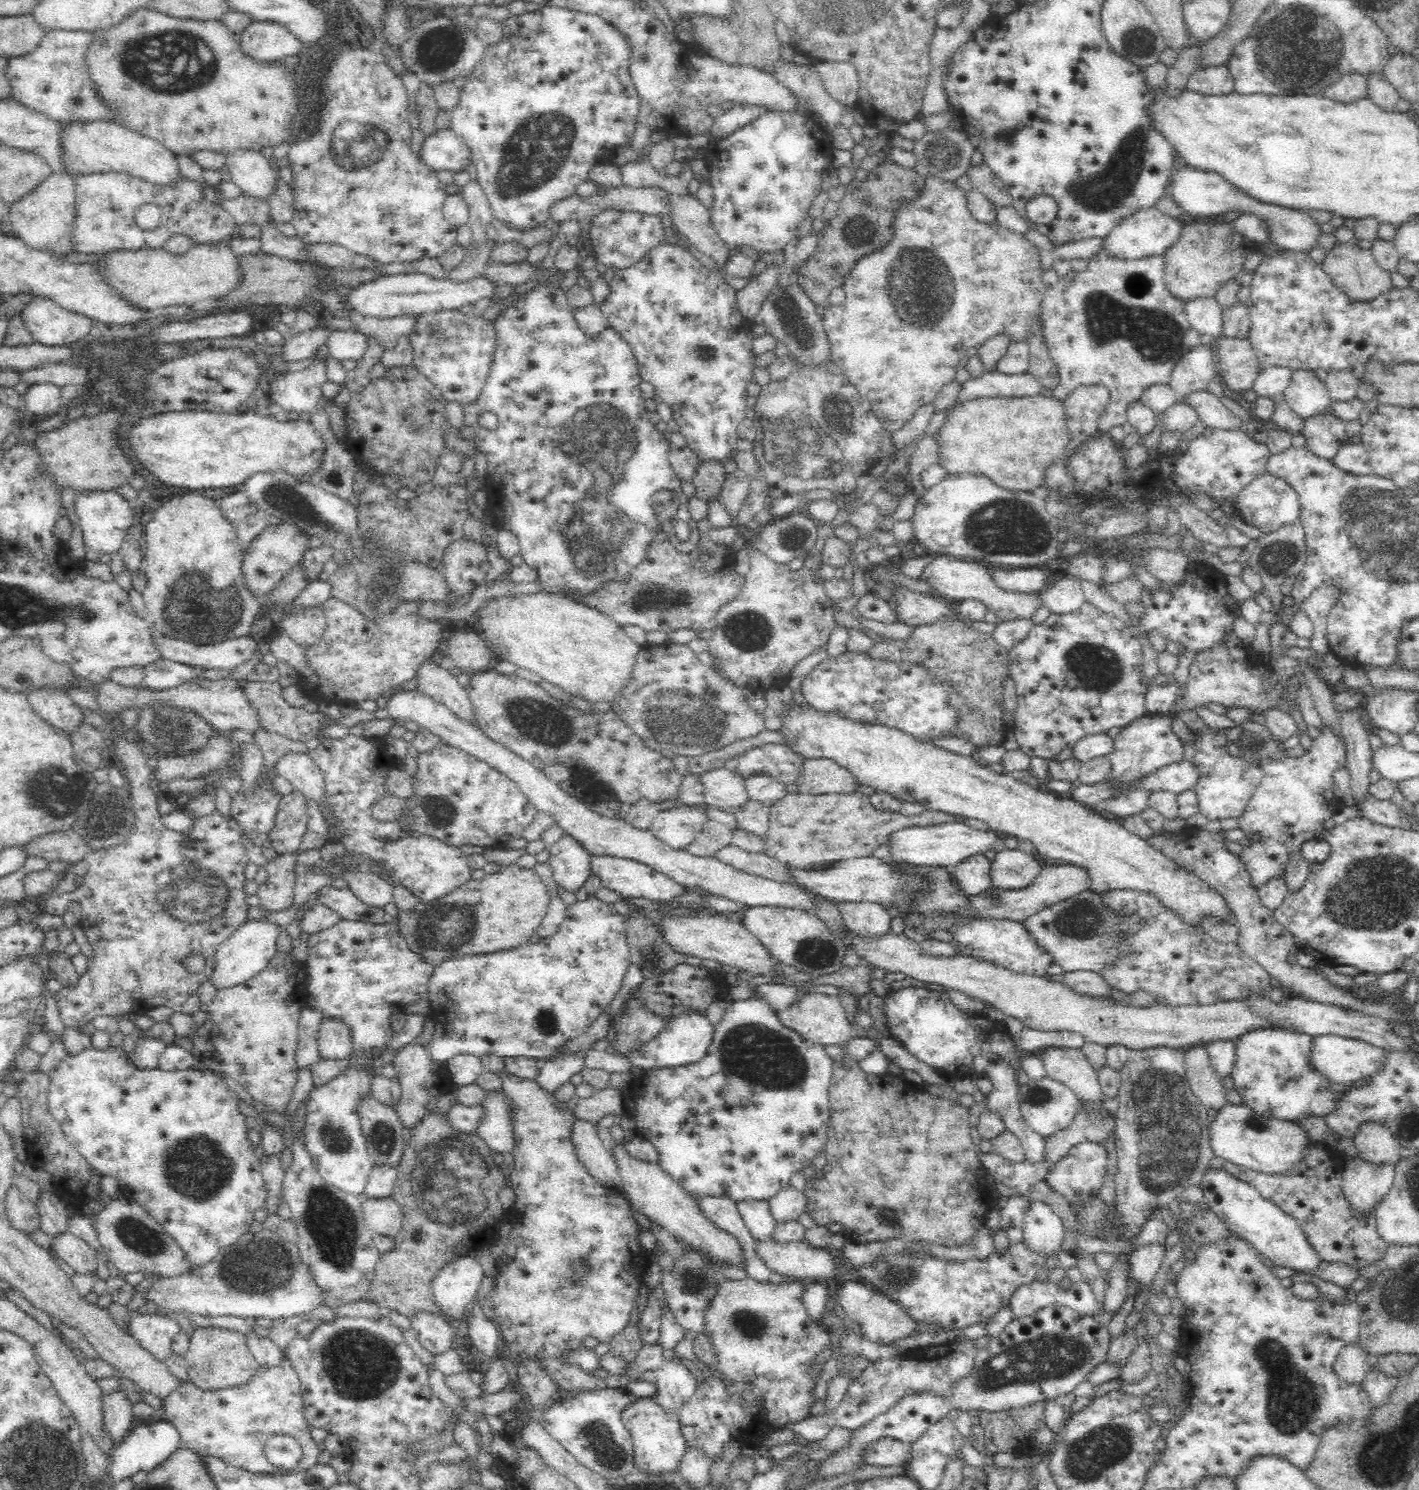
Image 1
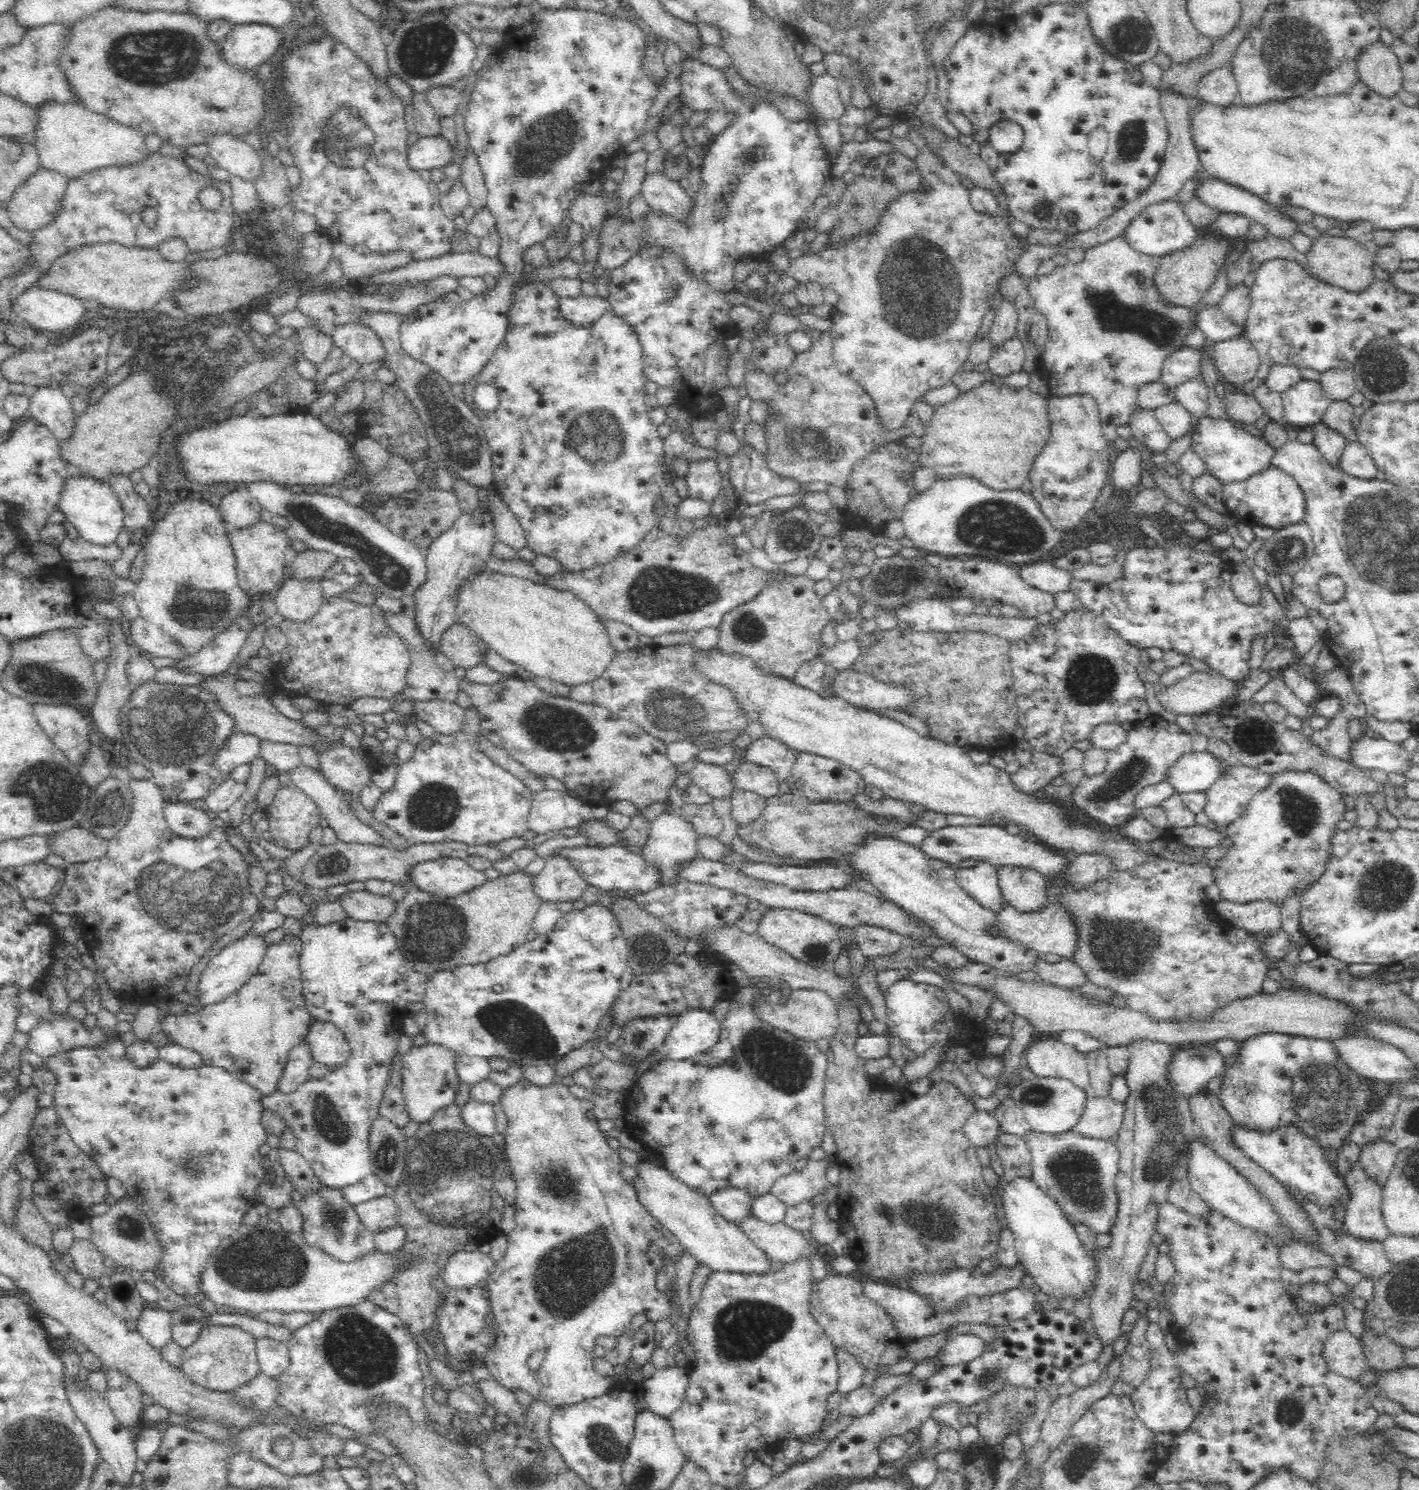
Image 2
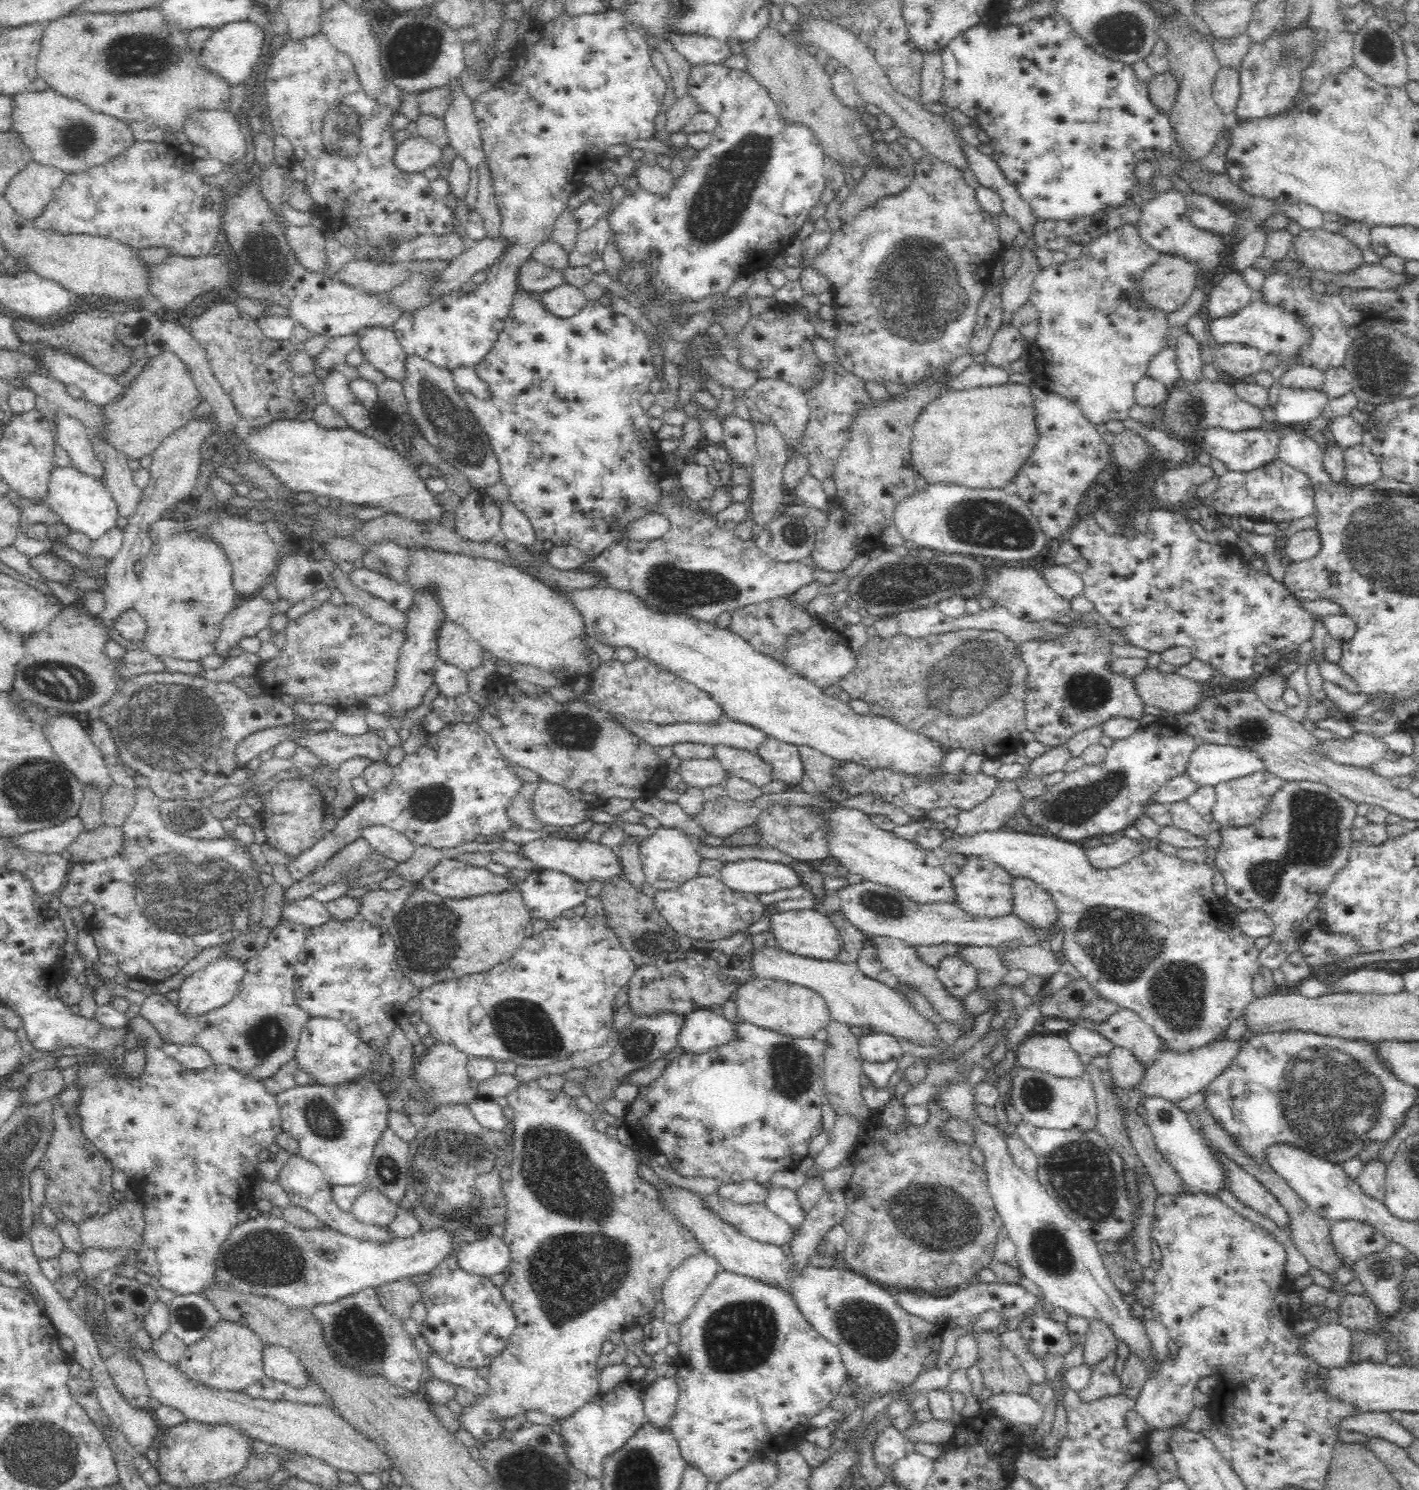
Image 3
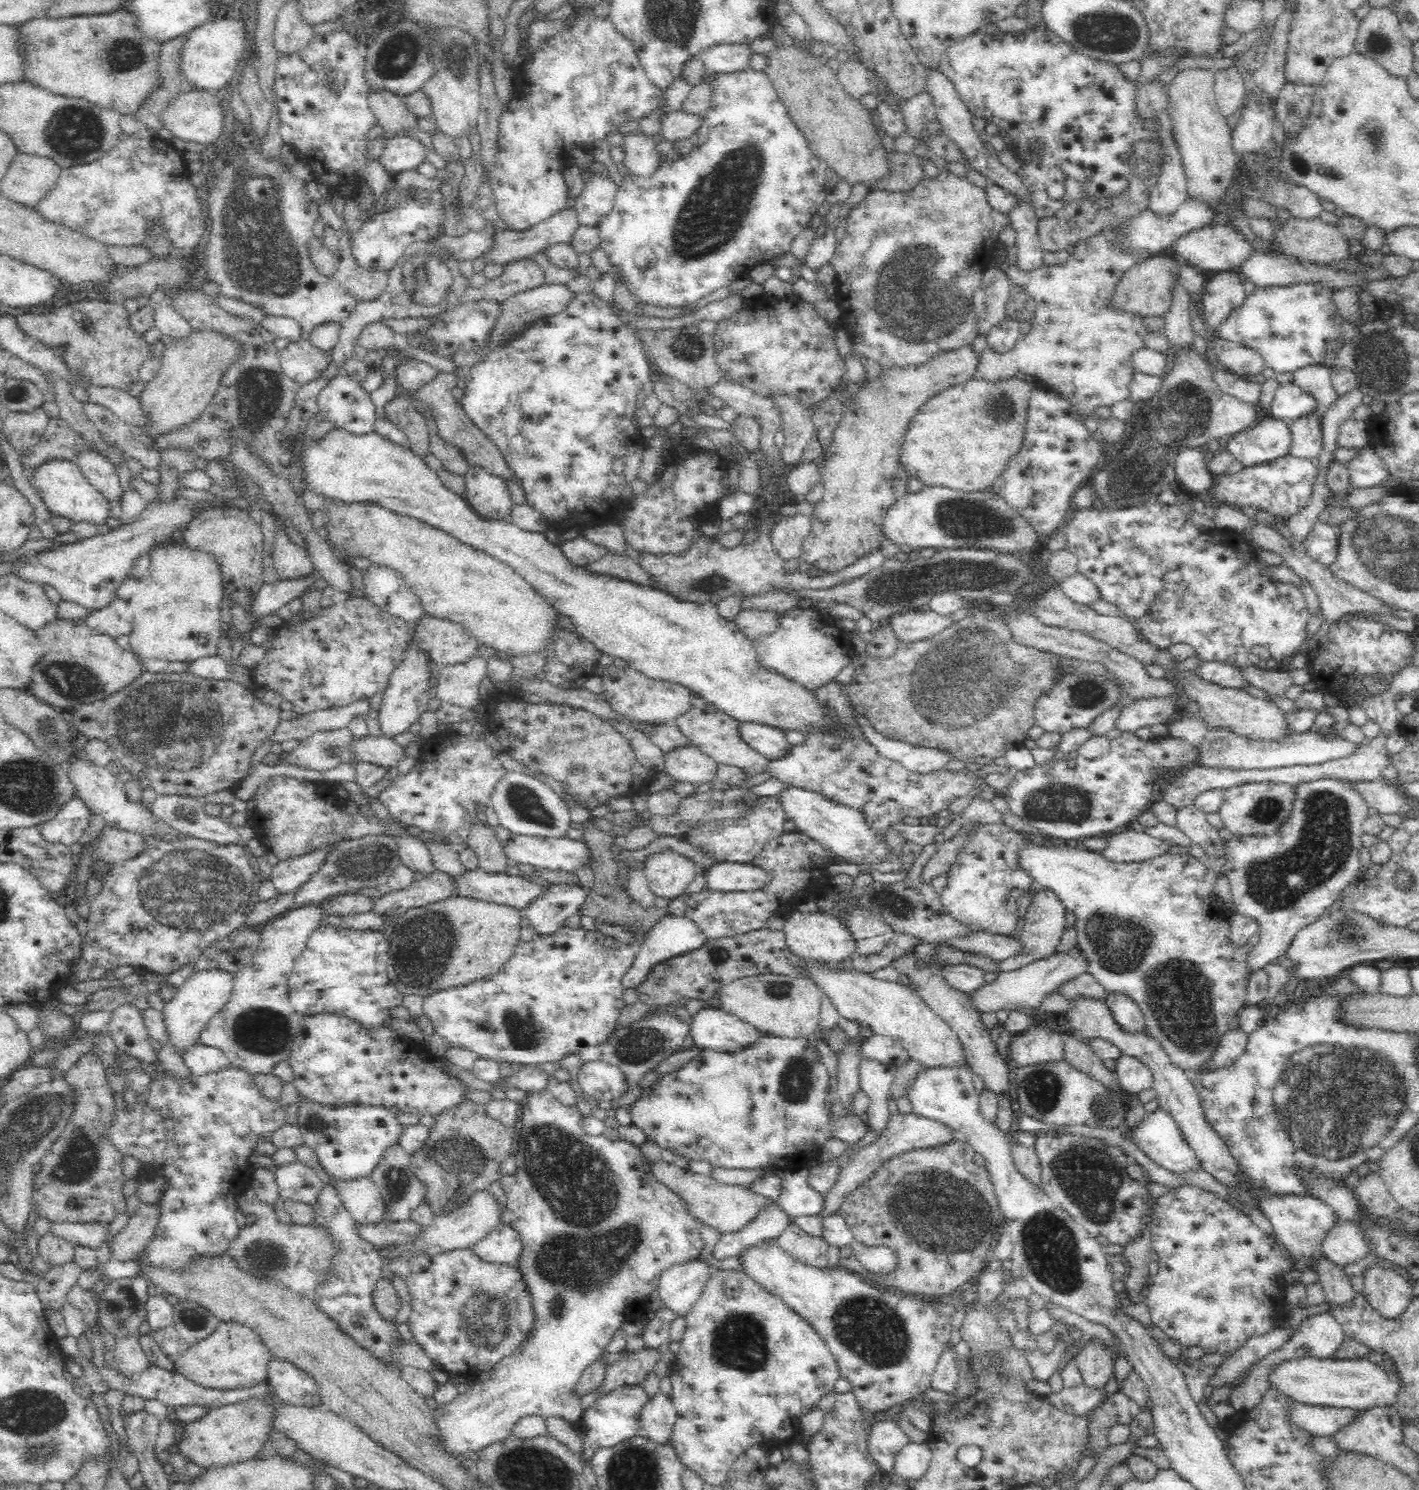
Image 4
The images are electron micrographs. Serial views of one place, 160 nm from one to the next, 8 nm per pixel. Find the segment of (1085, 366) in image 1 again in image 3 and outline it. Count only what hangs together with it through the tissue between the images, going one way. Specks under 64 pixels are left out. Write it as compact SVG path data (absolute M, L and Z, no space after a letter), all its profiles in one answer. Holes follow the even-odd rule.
M1122 224L1083 244L1082 254L1076 260L1041 268L1031 284L1029 299L1038 309L1039 321L1038 332L1027 345L1027 369L1034 372L1036 384L1075 402L1090 424L1128 417L1128 409L1135 403L1135 384L1147 376L1148 361L1168 346L1170 325L1166 313L1146 306L1136 289L1143 270L1160 256L1158 250L1146 243L1137 225Z

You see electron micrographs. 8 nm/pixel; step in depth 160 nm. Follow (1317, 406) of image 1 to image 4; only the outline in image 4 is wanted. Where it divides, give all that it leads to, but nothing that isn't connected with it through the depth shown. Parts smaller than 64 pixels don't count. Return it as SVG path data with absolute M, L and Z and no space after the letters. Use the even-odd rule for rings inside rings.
M1294 382L1282 383L1275 391L1267 415L1276 420L1291 421L1318 406L1316 399Z

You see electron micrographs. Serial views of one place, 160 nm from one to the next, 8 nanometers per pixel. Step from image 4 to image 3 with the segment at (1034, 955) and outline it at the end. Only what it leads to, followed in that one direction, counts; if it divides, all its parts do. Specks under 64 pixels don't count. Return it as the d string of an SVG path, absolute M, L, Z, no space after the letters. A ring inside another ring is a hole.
M1014 878L1014 908L1013 913L1022 920L1026 928L1034 930L1039 936L1037 945L1047 947L1049 938L1040 940L1040 935L1046 935L1053 930L1058 921L1058 909L1049 892L1040 888L1028 878ZM988 946L961 947L961 957L972 964L978 974L977 990L992 990L1003 983L1007 971L995 960L993 948Z

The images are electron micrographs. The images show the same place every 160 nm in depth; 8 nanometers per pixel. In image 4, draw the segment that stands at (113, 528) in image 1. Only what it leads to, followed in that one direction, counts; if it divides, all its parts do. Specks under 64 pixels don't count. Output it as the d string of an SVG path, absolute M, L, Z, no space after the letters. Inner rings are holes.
M52 458L32 469L31 474L30 485L38 492L50 513L70 518L73 523L83 521L95 525L112 523L108 517L110 512L108 500L88 483L76 461Z

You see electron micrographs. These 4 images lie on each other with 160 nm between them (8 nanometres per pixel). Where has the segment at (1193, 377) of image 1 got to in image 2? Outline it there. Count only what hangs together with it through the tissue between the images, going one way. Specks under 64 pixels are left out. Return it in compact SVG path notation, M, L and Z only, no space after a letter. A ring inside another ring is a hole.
M1182 345L1164 358L1157 380L1168 388L1174 389L1175 386L1197 373L1200 369L1200 361L1201 358L1196 349Z

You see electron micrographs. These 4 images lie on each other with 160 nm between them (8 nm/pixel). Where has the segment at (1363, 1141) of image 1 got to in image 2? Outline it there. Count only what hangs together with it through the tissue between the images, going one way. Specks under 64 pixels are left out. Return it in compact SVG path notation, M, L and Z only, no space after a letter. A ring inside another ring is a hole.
M1384 1140L1361 1147L1359 1165L1371 1182L1383 1186L1390 1176L1397 1151Z

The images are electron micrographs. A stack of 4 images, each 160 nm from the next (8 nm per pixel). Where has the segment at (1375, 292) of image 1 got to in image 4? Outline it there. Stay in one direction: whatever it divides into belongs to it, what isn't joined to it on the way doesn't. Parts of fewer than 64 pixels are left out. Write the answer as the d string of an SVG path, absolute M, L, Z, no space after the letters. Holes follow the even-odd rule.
M1293 217L1274 230L1274 239L1280 244L1282 254L1292 258L1316 262L1317 264L1332 263L1334 260L1350 258L1348 241L1342 236L1334 223L1324 222L1320 217Z

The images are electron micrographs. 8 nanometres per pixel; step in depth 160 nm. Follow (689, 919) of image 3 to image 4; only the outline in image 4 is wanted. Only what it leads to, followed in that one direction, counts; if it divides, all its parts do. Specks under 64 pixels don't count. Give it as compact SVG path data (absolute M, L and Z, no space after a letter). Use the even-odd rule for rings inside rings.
M786 829L784 833L771 838L758 853L758 856L749 862L752 866L761 868L766 876L769 876L762 888L725 893L712 892L703 888L698 894L690 894L688 897L685 894L680 894L678 898L663 904L666 906L667 914L688 916L694 920L708 940L744 934L754 929L765 928L768 918L774 914L786 919L795 911L796 904L800 904L802 900L810 900L820 891L832 890L832 885L829 882L831 875L826 866L838 864L838 860L840 860L838 855L832 849L824 847L820 841L806 834L799 834L796 831Z

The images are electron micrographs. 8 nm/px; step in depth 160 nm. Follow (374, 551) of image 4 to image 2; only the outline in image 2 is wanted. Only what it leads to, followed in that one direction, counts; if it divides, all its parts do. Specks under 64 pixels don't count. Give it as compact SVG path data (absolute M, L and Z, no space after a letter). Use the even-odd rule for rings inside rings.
M488 567L481 568L477 573L472 573L465 579L466 580L460 584L460 588L458 588L458 592L456 593L454 609L455 620L479 637L480 643L484 648L494 650L494 652L497 652L502 658L514 662L514 664L518 664L522 666L522 668L526 668L530 673L560 681L568 686L590 683L605 671L606 665L610 662L611 654L614 652L614 648L610 645L609 634L606 628L603 628L603 625L599 622L597 614L593 610L590 610L590 607L582 600L579 600L572 592L552 588L545 584L537 584L527 580L526 577L494 571L494 569L489 569Z

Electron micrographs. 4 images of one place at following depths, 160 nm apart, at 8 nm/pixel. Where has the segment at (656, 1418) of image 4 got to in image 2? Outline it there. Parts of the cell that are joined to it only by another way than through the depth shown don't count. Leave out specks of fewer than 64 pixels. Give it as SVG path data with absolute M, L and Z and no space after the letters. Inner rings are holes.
M678 1366L656 1369L655 1374L651 1378L644 1378L640 1386L650 1412L669 1420L683 1403L687 1371Z

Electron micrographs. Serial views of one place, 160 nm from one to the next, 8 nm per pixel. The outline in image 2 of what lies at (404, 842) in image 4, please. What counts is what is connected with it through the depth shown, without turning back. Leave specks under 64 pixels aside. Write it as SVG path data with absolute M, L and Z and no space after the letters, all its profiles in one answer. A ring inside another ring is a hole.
M300 766L298 770L290 770L288 775L290 775L290 779L292 779L300 789L304 790L308 796L311 796L312 799L316 801L316 805L320 807L321 818L325 818L328 821L328 826L334 829L338 840L349 843L368 843L374 846L392 848L393 844L387 837L378 832L378 830L374 830L371 825L362 823L356 815L354 815L354 811L352 811L349 805L343 801L341 795L332 784L327 782L322 773L318 773L318 771L314 771L312 768L306 766Z

